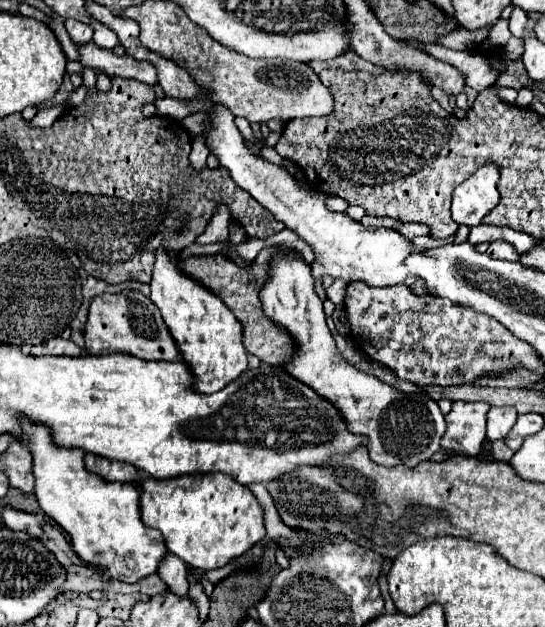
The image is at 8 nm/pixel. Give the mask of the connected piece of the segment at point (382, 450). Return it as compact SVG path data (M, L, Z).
M290 251L288 255L276 253L270 265L270 275L272 277L262 287L262 305L266 317L292 337L294 355L290 357L286 371L330 401L350 433L366 437L366 449L372 461L388 467L404 465L410 469L428 461L440 449L440 439L446 427L438 403L422 393L400 393L378 381L374 375L358 371L338 353L326 325L322 301L314 291L310 265L298 251Z

